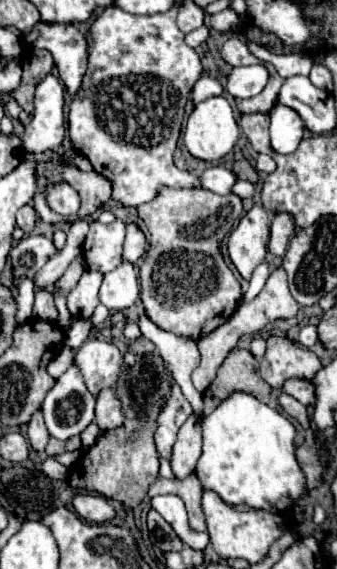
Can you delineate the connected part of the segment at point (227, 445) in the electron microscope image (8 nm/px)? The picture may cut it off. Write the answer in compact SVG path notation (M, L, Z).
M234 392L208 416L202 416L204 446L196 466L196 476L202 486L218 492L230 506L242 502L268 510L284 512L300 498L304 490L304 474L294 456L296 430L288 418L262 404L246 392Z

